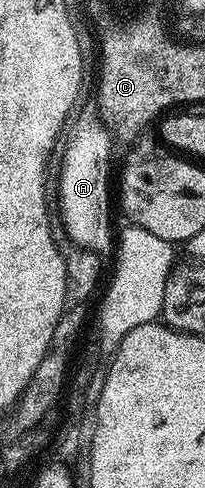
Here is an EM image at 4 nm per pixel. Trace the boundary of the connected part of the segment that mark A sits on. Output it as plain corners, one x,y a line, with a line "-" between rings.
75,119
68,124
64,141
66,147
59,169
59,217
62,225
74,245
87,248
101,257
110,256
115,245
109,199
109,161
113,136
106,126
99,125
97,119
81,119
78,122

